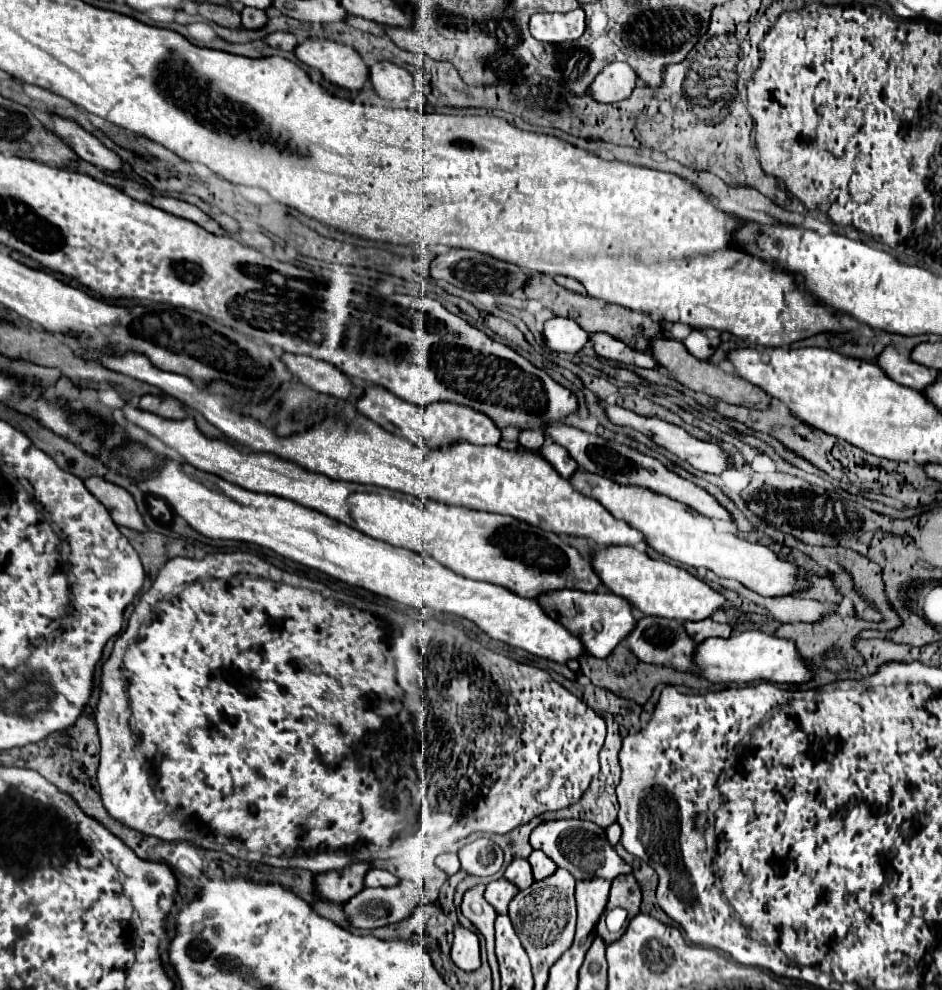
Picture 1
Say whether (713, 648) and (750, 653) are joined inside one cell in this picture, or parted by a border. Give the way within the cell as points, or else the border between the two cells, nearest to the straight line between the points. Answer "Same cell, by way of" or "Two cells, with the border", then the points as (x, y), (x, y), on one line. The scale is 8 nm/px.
Same cell, by way of (732, 647)

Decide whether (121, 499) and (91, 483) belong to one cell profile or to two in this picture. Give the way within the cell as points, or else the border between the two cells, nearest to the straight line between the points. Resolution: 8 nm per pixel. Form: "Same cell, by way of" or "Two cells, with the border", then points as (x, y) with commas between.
Same cell, by way of (106, 497)

